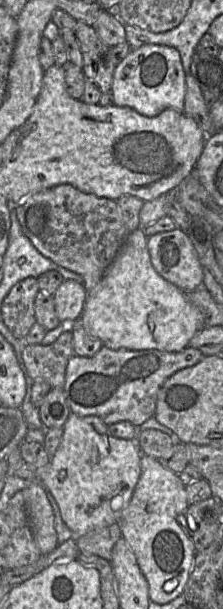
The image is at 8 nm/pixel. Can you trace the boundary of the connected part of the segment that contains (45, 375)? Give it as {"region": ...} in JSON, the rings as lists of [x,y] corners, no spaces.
{"region":[[[64,331],[50,345],[25,345],[22,360],[32,381],[44,380],[51,385],[52,389],[63,389],[67,364],[75,355],[72,338],[72,331]]]}

